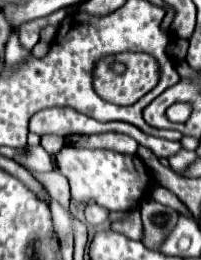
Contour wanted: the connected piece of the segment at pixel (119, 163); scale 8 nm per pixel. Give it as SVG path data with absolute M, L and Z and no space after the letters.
M65 145L57 155L57 171L71 183L71 195L79 203L95 201L105 209L127 211L133 203L145 199L153 183L151 170L136 155L121 155L107 149L73 149Z

